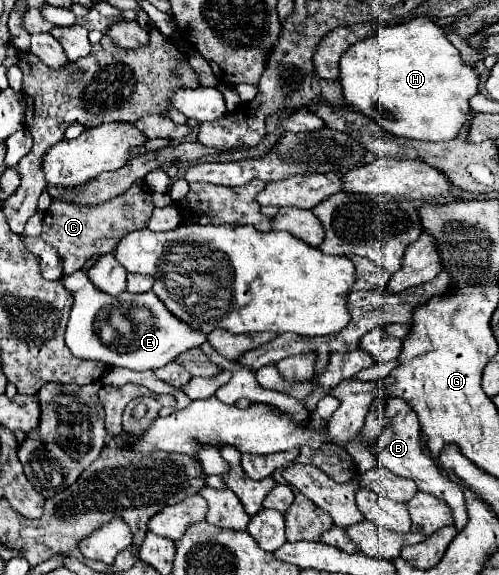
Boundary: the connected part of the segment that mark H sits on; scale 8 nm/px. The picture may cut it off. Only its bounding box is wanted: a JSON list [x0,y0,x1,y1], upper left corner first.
[340,17,480,141]

